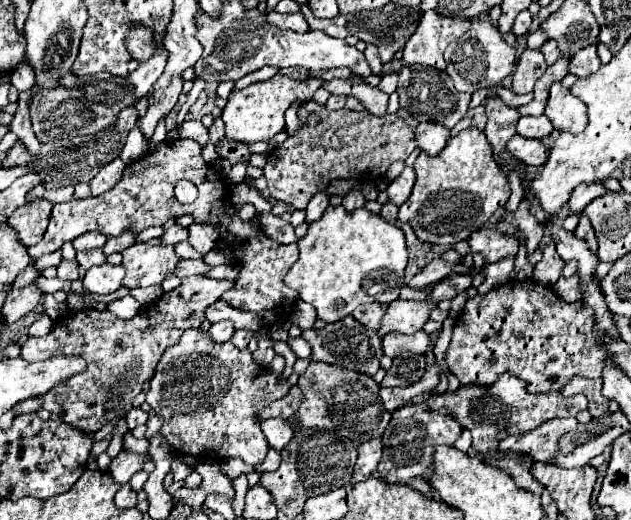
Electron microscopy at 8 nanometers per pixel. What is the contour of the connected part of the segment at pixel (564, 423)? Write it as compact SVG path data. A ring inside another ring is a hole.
M551 419L545 421L543 425L535 427L529 433L517 433L507 439L503 439L503 449L511 451L521 451L521 453L531 453L533 461L543 461L551 463L555 455L559 453L561 437L567 435L569 431L577 429L579 421L577 419Z

